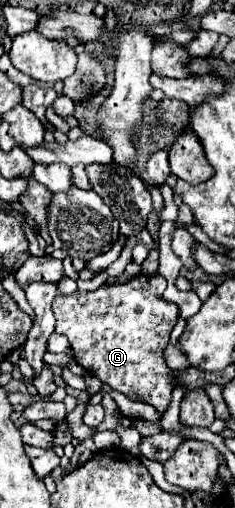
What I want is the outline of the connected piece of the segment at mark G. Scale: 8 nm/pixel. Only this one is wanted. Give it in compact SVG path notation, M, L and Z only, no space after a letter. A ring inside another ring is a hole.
M137 274L127 282L103 284L93 292L75 292L69 296L57 296L53 302L53 314L57 318L55 332L67 336L75 362L87 372L97 376L111 390L123 392L135 402L145 402L153 406L161 416L169 408L171 390L173 390L173 372L165 364L163 352L169 344L169 334L179 318L179 308L173 302L163 300L163 290L167 282L161 274Z

